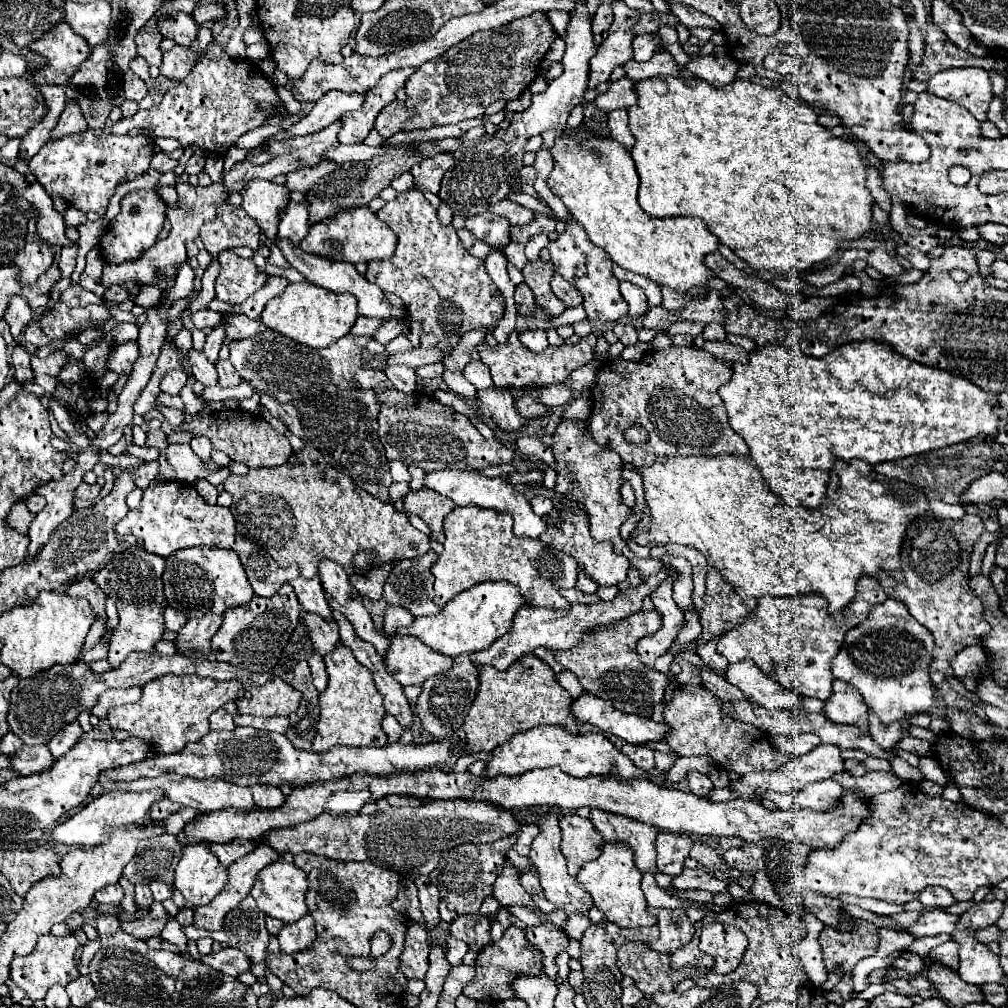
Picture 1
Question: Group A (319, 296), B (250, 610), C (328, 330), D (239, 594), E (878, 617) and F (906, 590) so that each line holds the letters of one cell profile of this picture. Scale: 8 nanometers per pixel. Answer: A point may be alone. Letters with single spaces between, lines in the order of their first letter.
A C
B
D
E
F

